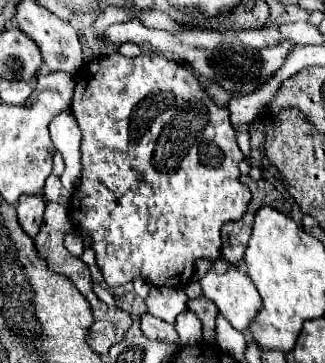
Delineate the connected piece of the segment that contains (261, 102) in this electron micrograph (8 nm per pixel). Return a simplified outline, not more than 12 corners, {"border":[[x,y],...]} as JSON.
{"border":[[286,55],[284,65],[260,89],[228,103],[234,131],[248,133],[252,121],[278,93],[282,81],[302,69]]}

